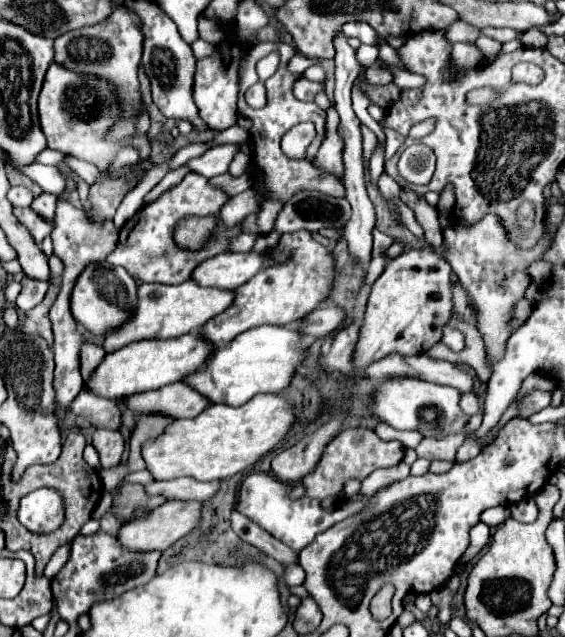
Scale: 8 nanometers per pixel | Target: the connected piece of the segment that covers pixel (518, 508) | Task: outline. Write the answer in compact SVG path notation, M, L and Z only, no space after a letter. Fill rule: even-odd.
M526 498L526 500L520 500L518 504L510 506L510 512L512 512L512 518L518 520L518 522L534 522L538 518L538 506L534 502L534 498Z

